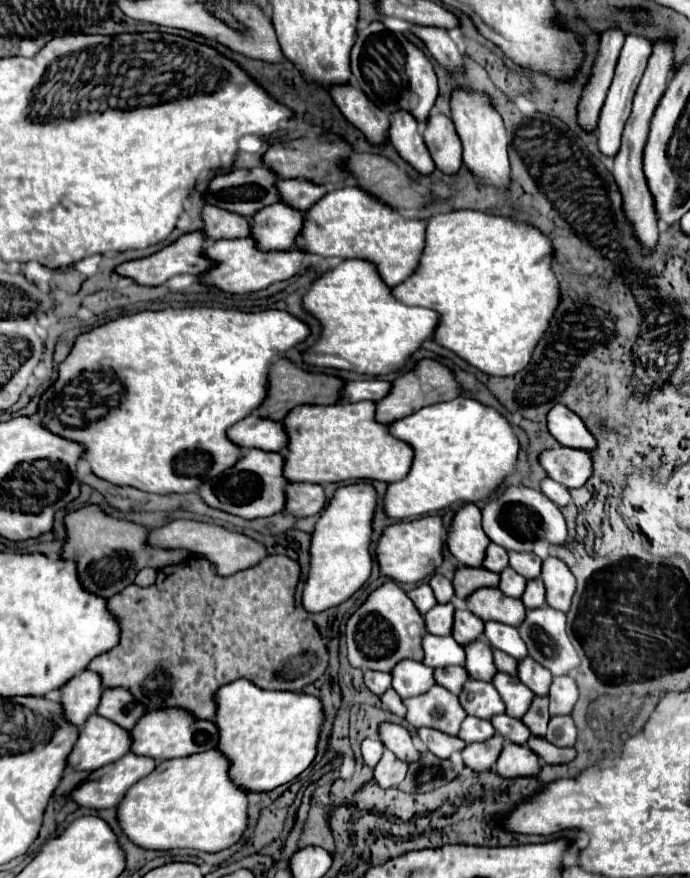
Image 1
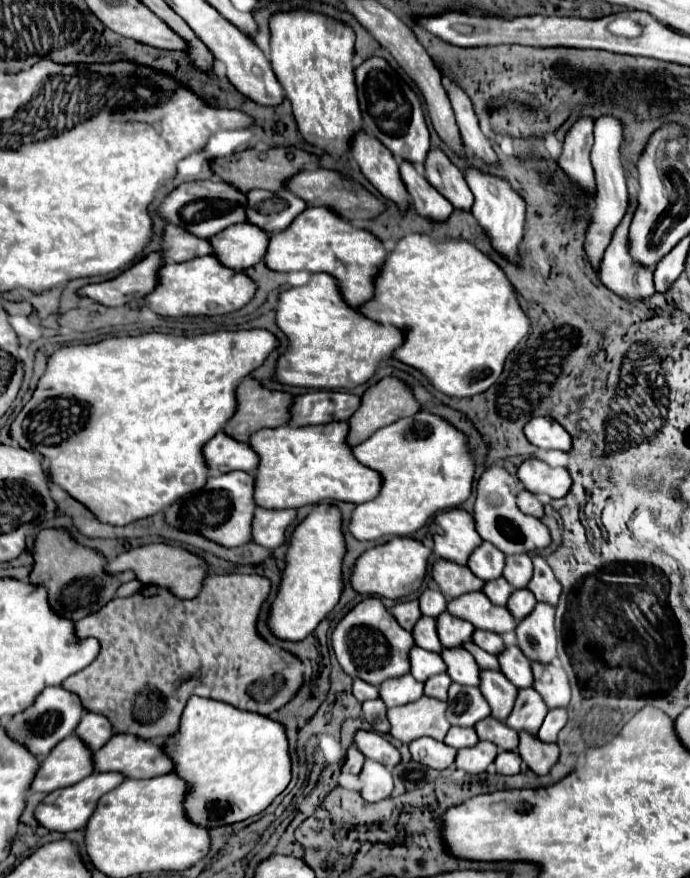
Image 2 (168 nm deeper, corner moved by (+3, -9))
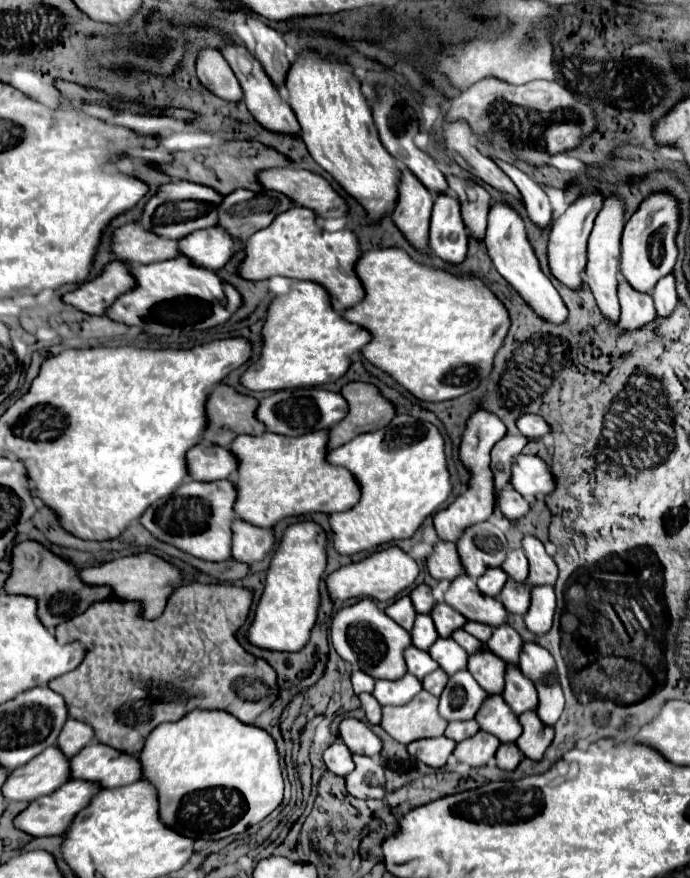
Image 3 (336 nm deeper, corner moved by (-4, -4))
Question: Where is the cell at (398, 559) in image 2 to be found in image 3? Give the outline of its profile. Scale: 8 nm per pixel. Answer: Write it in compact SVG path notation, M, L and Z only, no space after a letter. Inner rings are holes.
M388 546L386 550L372 552L360 562L352 562L342 566L340 570L332 572L326 578L328 592L334 600L348 600L348 598L376 598L376 600L392 600L404 588L408 588L416 576L420 574L418 562L408 556L400 546Z

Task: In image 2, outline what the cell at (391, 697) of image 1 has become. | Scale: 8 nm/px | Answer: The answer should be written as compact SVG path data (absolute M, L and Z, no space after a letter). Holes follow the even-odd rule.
M381 699L365 701L363 703L363 717L365 721L379 733L389 733L389 721L387 721L387 707Z

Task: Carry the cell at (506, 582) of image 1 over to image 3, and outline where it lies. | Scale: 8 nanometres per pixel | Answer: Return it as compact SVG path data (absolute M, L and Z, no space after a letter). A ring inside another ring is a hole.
M490 568L490 572L486 572L484 576L478 578L478 588L486 594L486 596L500 596L504 584L508 582L508 574L502 568Z

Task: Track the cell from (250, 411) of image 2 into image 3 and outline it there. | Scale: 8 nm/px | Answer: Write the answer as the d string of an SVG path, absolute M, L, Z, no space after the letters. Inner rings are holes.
M216 384L210 390L206 406L210 424L204 440L218 446L230 446L240 434L264 434L266 426L256 418L258 404L256 398L240 394L228 384Z

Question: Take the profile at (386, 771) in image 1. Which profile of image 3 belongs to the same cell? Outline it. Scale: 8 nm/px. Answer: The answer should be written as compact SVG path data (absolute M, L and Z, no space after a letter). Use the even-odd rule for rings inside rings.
M354 756L356 770L346 778L346 788L352 796L368 800L368 798L384 798L386 796L386 778L384 778L384 762L380 758L370 756Z

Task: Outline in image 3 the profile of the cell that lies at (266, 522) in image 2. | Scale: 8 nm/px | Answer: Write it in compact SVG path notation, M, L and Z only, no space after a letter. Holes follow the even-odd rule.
M234 520L234 552L232 558L254 564L276 546L274 528L262 528L246 520Z

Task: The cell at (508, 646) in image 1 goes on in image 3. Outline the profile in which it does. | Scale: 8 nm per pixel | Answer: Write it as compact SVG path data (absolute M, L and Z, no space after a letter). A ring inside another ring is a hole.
M466 622L464 630L466 630L468 634L472 634L472 636L476 636L478 640L486 642L486 640L492 636L492 630L494 630L494 628L488 626L488 624L480 624L480 622Z

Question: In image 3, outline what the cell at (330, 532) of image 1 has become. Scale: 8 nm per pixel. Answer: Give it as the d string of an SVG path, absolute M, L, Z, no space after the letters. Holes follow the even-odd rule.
M296 522L286 528L278 550L274 552L272 564L268 568L266 576L266 588L262 592L262 598L258 602L254 622L248 630L248 640L260 648L268 650L284 650L284 652L298 652L300 648L306 646L310 640L310 632L316 624L318 618L318 608L320 608L320 582L328 564L328 534L318 522Z

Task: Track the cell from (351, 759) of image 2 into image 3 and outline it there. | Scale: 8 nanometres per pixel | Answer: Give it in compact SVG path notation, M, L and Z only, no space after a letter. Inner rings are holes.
M334 742L332 746L328 746L324 752L324 762L328 770L338 776L348 776L356 768L352 760L352 752L344 742Z

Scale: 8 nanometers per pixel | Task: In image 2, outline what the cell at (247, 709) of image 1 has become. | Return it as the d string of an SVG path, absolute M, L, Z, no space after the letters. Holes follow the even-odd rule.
M191 697L181 715L179 729L163 743L163 751L175 761L175 775L189 785L187 817L193 825L205 829L233 825L263 813L291 781L283 725L213 699Z

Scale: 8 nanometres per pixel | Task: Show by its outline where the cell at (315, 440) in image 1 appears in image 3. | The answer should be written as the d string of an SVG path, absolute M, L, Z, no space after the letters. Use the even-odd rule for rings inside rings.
M328 430L302 436L282 436L264 432L262 436L238 436L230 450L238 456L238 518L250 520L262 528L276 526L286 516L312 512L344 512L358 504L360 484L354 474L328 462Z

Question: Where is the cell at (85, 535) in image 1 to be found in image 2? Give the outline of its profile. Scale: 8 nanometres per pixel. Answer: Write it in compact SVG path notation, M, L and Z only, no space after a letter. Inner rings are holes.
M43 529L33 543L33 571L29 573L29 583L43 585L49 593L51 609L69 621L79 621L95 611L99 611L107 601L115 597L119 585L133 579L131 571L109 575L105 573L105 557L75 543L63 529Z

